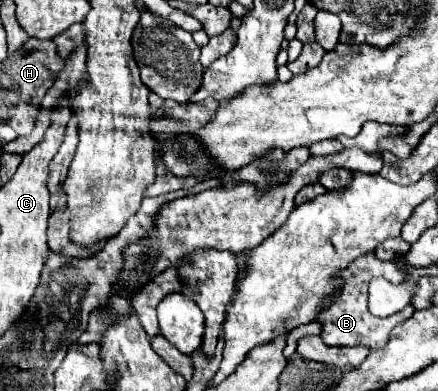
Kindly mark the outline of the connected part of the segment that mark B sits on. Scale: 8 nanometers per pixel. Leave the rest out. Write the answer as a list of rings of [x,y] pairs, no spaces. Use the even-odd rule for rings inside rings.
[[[367,253],[367,255],[361,255],[357,257],[341,275],[345,279],[345,287],[335,295],[335,301],[329,309],[321,311],[321,317],[317,319],[321,325],[323,325],[323,333],[321,333],[321,339],[327,343],[327,345],[357,345],[357,343],[365,343],[369,345],[371,349],[379,349],[381,345],[385,345],[385,341],[389,339],[389,333],[395,325],[399,325],[401,321],[409,319],[413,315],[413,307],[405,307],[403,311],[391,315],[391,317],[385,317],[385,319],[379,319],[375,315],[371,315],[369,307],[367,307],[367,287],[369,287],[369,281],[375,279],[375,277],[385,277],[387,281],[391,283],[401,283],[405,279],[405,275],[395,267],[393,261],[381,261],[377,259],[375,253]]]

